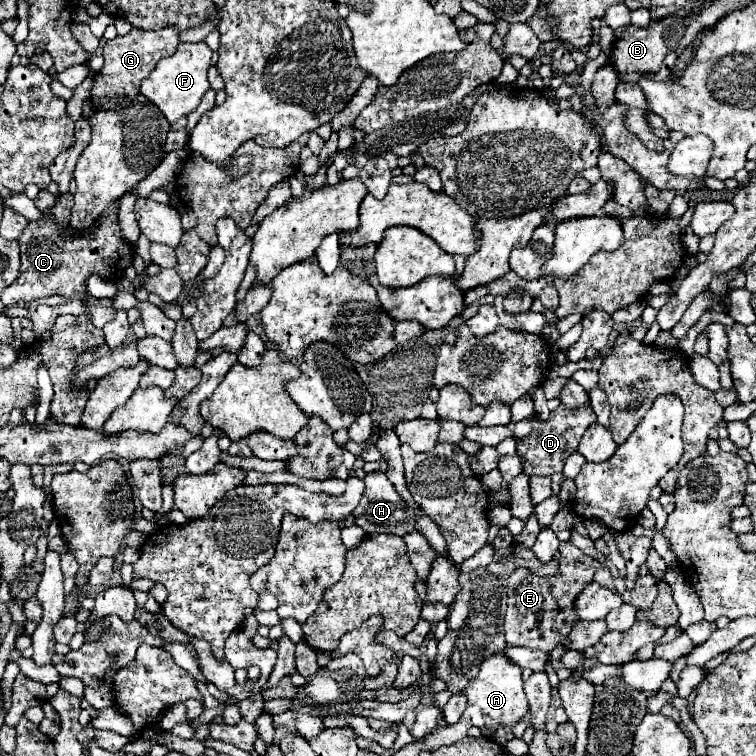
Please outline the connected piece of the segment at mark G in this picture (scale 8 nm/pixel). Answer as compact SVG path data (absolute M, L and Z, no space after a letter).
M168 26L158 32L146 32L142 28L132 28L126 36L116 36L114 40L104 44L102 56L104 66L94 76L94 86L90 90L90 100L94 104L94 110L112 110L118 106L118 102L124 96L136 96L140 94L140 82L154 70L160 58L172 56L178 48L178 30Z

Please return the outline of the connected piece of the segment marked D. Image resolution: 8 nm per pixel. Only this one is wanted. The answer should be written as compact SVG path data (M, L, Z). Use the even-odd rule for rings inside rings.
M590 403L571 409L564 404L550 412L550 418L546 422L534 420L532 432L516 442L516 452L522 458L522 472L526 476L552 476L562 472L562 466L566 458L576 452L580 438L592 424L596 423L597 418Z

